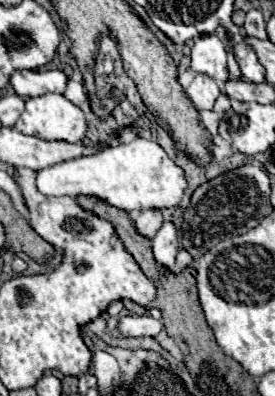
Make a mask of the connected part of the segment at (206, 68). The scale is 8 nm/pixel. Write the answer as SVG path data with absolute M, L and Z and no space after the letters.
M216 34L202 36L192 46L192 62L190 68L200 74L212 76L216 82L228 80L228 66L226 66L226 50L224 42Z

